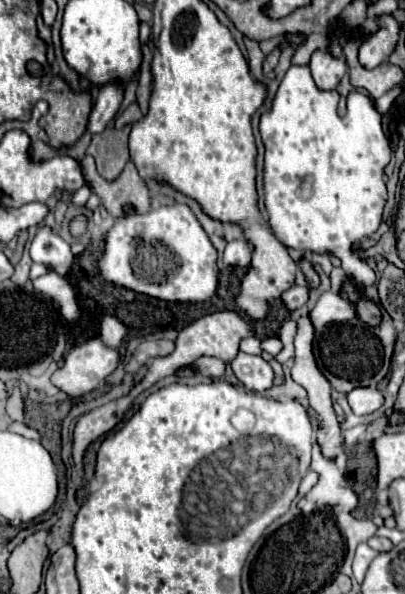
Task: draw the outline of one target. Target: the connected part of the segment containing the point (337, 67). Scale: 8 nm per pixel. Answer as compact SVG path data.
M315 51L309 67L313 81L321 91L333 91L339 85L341 77L347 73L347 65L343 57L333 59L331 55L327 55L327 51Z

